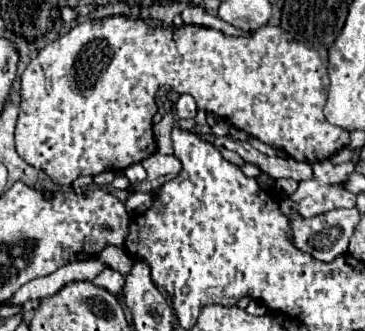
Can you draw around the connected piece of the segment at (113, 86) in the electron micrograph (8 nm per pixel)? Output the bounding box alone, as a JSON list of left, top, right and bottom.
[16,16,348,186]

